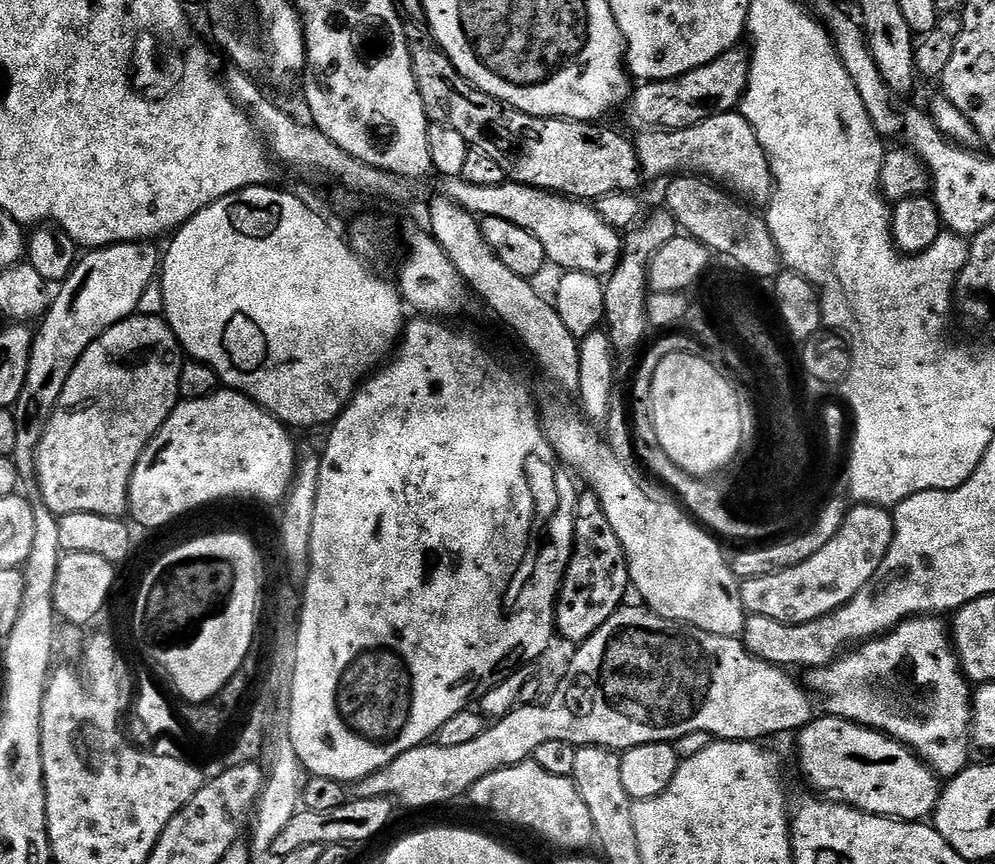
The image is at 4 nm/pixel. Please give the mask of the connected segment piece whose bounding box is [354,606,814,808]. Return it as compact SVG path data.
M644 606L628 607L620 607L589 640L573 651L576 653L572 656L572 665L553 690L548 704L537 702L517 706L489 723L474 742L465 742L462 746L429 742L414 750L406 750L406 754L398 754L398 758L382 770L356 781L355 799L386 796L404 808L448 804L463 792L464 795L471 793L472 787L482 782L486 774L531 760L534 750L545 742L570 742L577 746L593 744L599 748L623 750L647 744L667 744L695 732L705 732L716 740L760 742L763 736L776 736L779 732L799 733L813 720L813 697L809 689L788 673L791 671L768 660L759 660L748 652L740 638L709 634L688 624L662 618Z

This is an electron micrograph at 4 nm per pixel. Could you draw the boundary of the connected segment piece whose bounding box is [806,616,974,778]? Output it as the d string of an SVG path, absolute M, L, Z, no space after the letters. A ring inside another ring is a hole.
M914 616L911 620L904 620L891 632L885 632L875 640L865 640L858 650L849 651L827 668L811 669L807 673L806 684L817 697L820 695L828 699L827 715L840 716L893 736L899 744L912 749L937 776L951 778L970 764L968 752L974 692L952 646L949 625L940 620L943 619L936 616Z

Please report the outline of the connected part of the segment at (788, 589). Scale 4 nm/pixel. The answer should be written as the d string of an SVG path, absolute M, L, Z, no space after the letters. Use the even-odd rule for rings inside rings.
M876 504L849 507L838 534L834 534L818 554L806 558L806 562L798 566L790 566L790 570L740 581L745 613L791 625L829 616L854 599L858 590L874 578L878 566L882 566L882 558L886 558L890 550L895 525L893 513L887 508L879 508Z

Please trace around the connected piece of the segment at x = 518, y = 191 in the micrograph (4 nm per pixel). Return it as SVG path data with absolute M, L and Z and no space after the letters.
M448 178L443 183L443 195L471 216L502 218L506 222L514 222L514 226L522 226L522 230L530 230L530 234L542 242L549 265L557 264L564 272L581 272L601 278L607 278L618 266L622 251L621 233L609 226L595 207L587 203L511 182L475 184L463 178Z

